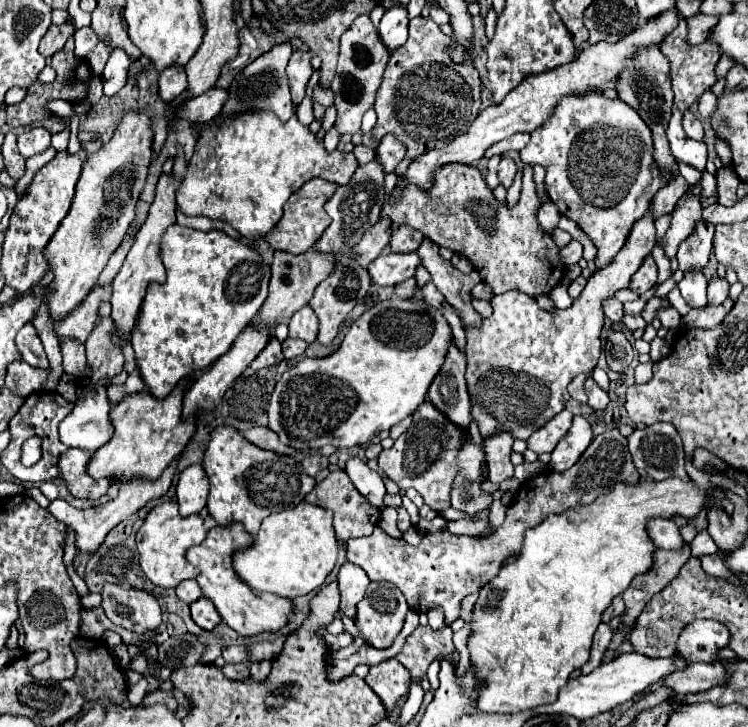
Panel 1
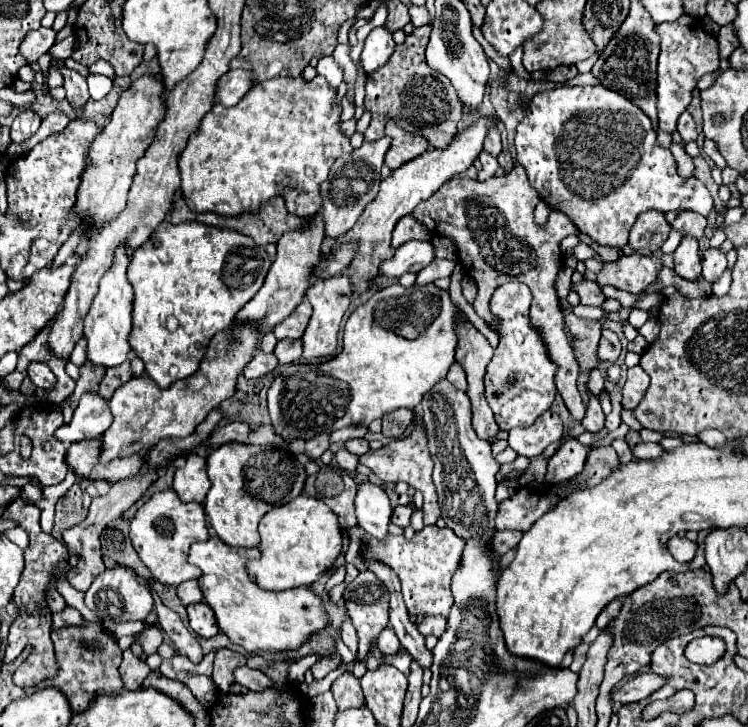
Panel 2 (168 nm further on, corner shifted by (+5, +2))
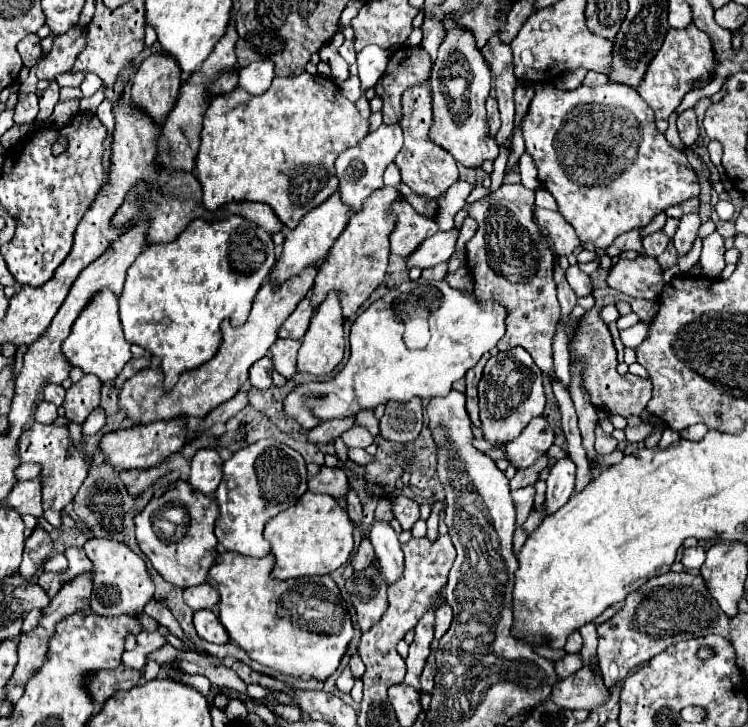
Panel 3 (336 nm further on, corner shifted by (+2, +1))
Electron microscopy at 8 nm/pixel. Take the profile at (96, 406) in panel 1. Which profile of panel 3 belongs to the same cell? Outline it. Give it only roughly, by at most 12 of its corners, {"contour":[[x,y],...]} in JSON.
{"contour":[[97,407],[81,425],[83,435],[105,427],[105,411]]}

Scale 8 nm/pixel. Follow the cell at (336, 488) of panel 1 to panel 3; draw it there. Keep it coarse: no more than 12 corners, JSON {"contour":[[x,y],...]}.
{"contour":[[323,465],[309,479],[311,493],[345,501],[351,491],[345,469]]}

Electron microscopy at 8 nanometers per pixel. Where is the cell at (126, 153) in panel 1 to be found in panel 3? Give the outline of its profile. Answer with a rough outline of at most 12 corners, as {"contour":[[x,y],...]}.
{"contour":[[151,55],[133,77],[131,103],[161,125],[175,107],[181,69]]}

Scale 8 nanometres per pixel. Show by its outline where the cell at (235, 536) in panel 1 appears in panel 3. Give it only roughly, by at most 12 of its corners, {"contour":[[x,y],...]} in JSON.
{"contour":[[221,551],[193,617],[209,643],[327,679],[353,637],[329,575],[273,581],[273,555]]}

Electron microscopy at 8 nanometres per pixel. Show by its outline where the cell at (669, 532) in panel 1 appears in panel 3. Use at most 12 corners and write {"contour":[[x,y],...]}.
{"contour":[[701,545],[683,549],[687,569],[699,569],[705,563]]}

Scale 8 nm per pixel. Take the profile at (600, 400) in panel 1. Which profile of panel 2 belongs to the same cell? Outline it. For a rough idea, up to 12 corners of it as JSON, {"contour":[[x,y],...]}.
{"contour":[[590,396],[582,426],[598,434],[604,428],[600,402]]}

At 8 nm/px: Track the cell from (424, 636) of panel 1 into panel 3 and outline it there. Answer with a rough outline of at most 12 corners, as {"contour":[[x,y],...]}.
{"contour":[[449,605],[435,611],[435,631],[445,631],[451,625],[453,611]]}

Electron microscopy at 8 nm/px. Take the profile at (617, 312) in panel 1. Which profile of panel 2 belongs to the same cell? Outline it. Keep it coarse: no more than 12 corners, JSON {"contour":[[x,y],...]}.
{"contour":[[596,282],[572,284],[582,304],[600,306],[604,294]]}

